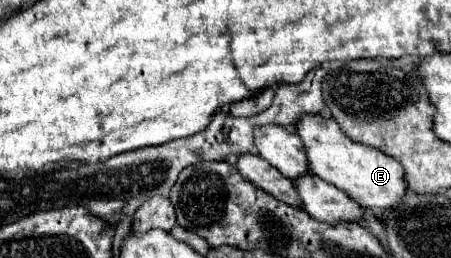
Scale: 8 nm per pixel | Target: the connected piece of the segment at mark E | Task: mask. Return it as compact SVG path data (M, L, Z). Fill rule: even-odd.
M302 116L296 124L298 136L304 140L306 156L310 162L310 172L322 180L334 184L336 188L348 192L354 200L360 200L364 208L396 208L408 194L408 184L404 182L404 168L392 156L380 152L378 148L364 146L348 138L336 120L324 116Z

